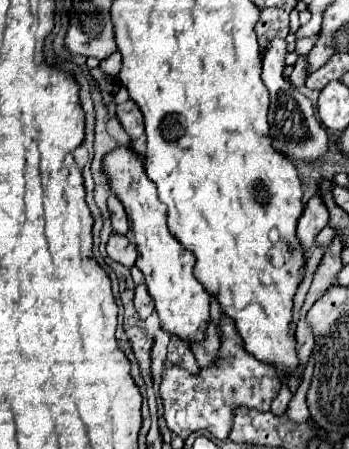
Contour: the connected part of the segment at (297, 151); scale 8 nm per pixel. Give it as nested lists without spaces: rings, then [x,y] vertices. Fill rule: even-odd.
[[[272,40],[268,42],[268,52],[262,60],[262,80],[270,92],[268,122],[270,122],[272,146],[290,160],[316,162],[324,158],[324,154],[328,154],[328,134],[326,128],[318,122],[312,102],[284,78],[286,56],[288,56],[286,40]]]

